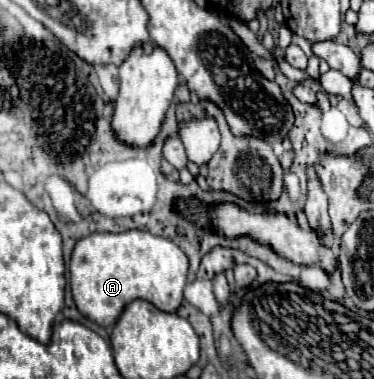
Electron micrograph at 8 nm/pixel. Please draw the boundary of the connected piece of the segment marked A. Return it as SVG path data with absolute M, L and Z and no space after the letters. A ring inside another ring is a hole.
M131 229L125 233L93 233L77 241L71 255L71 293L81 315L111 329L125 305L135 299L153 303L159 311L175 313L183 301L189 259L169 239L149 231Z

